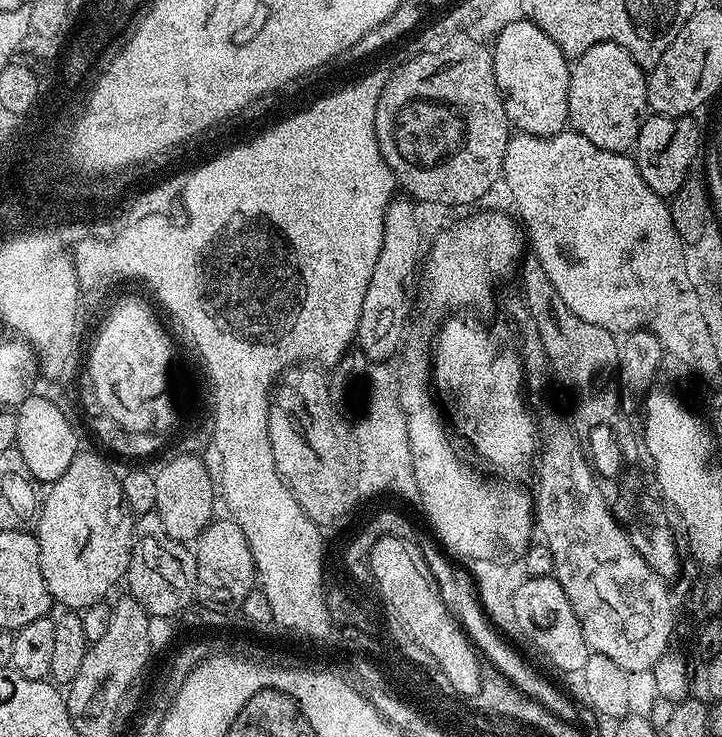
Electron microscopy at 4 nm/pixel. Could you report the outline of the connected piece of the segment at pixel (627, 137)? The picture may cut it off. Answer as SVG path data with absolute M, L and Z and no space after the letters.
M598 42L586 50L586 54L575 57L570 64L570 94L568 95L568 124L571 131L582 134L594 146L611 152L627 153L633 147L649 115L648 78L645 69L634 62L634 58L622 46L614 42Z

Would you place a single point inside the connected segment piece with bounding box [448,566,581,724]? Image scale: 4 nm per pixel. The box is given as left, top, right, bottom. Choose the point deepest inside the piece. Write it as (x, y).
(490, 644)

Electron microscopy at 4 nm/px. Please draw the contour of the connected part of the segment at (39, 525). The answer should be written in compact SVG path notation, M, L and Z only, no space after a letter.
M81 450L76 453L74 462L70 462L66 474L62 474L62 478L58 478L43 493L42 503L34 529L34 535L38 542L38 550L40 551L40 569L42 570L42 578L46 582L49 594L52 595L53 601L57 605L65 604L63 607L68 610L83 610L91 606L91 604L101 603L105 599L104 596L116 583L125 579L128 571L128 563L130 562L130 554L132 553L132 537L134 535L134 516L128 511L128 505L124 503L124 495L122 494L122 486L120 485L120 476L112 473L112 468L99 456L96 452L87 452Z

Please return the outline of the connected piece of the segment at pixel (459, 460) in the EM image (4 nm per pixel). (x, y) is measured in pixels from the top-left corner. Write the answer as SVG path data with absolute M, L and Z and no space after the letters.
M405 387L401 394L401 405L404 407L406 426L409 430L410 454L413 460L413 476L416 479L415 491L420 494L420 504L424 507L424 516L432 527L440 544L463 562L468 556L488 556L497 560L508 560L508 556L524 556L528 552L528 543L534 534L534 500L520 488L507 488L504 484L495 484L484 476L479 476L458 453L452 449L450 441L444 437L444 426L440 422L440 412L432 401L433 393L424 388Z

